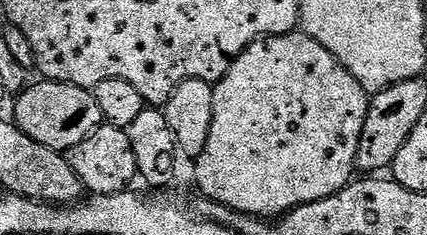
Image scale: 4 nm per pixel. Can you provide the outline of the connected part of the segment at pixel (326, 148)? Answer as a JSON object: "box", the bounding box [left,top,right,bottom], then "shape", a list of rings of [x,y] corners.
{"box":[193,31,370,219],"shape":[[[294,31],[278,37],[263,37],[260,41],[253,41],[233,60],[222,81],[213,85],[211,135],[207,135],[207,147],[203,147],[203,151],[195,158],[194,165],[197,166],[193,169],[202,198],[219,203],[237,213],[246,213],[248,217],[276,219],[290,213],[292,209],[298,209],[300,205],[315,203],[319,199],[335,195],[354,180],[359,139],[363,135],[363,123],[367,119],[370,100],[370,94],[366,93],[365,88],[355,79],[355,75],[351,75],[351,71],[347,71],[347,67],[343,67],[343,63],[339,63],[339,59],[335,59],[335,55],[327,51],[327,47],[323,47],[323,43],[315,43],[315,39],[311,39],[306,33]]]}

